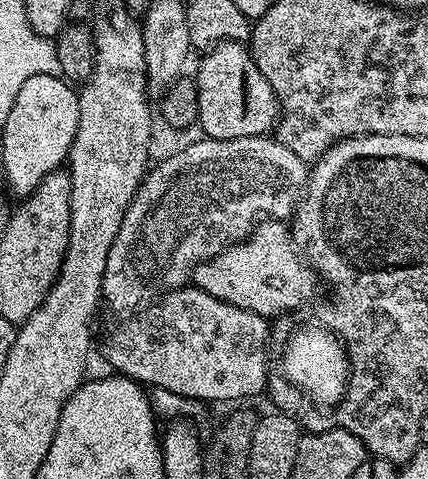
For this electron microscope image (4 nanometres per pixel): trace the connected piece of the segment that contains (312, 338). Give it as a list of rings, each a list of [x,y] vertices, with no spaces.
[[[311,326],[297,331],[289,340],[283,352],[281,372],[292,387],[304,391],[315,404],[325,408],[338,405],[347,390],[350,378],[350,359],[344,345],[333,332],[323,326]]]

